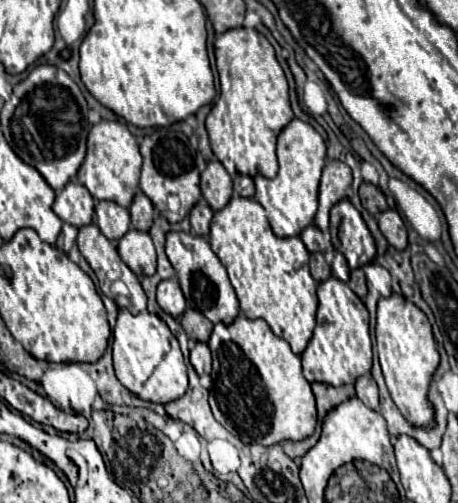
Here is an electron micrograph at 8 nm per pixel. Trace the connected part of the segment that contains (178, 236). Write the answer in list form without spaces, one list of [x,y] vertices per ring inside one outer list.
[[[171,230],[165,236],[165,252],[167,252],[171,266],[175,268],[177,280],[181,284],[185,298],[187,298],[187,306],[201,312],[213,324],[233,322],[233,318],[239,314],[239,300],[237,300],[237,294],[229,282],[227,270],[221,264],[219,256],[211,250],[209,240],[205,236],[197,236],[193,232]]]

